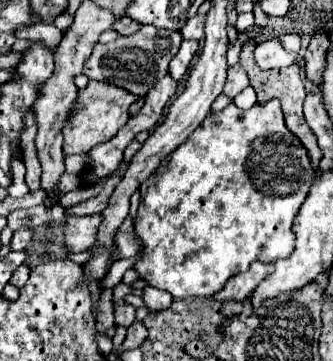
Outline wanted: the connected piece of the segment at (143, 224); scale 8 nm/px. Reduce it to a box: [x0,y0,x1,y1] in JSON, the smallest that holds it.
[132,99,316,297]

